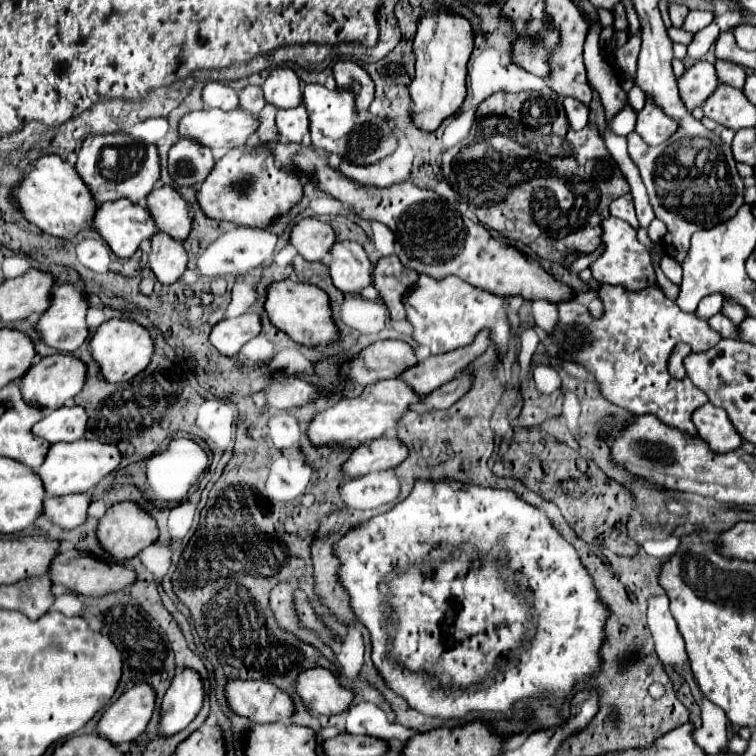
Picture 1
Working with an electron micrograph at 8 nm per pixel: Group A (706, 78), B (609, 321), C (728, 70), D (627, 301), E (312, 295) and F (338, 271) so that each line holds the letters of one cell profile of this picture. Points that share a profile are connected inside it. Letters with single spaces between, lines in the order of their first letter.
A
B D
C
E
F

